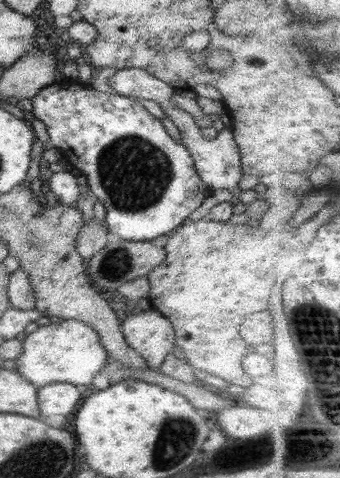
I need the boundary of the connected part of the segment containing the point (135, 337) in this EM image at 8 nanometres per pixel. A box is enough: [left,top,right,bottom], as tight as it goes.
[121,309,175,370]

